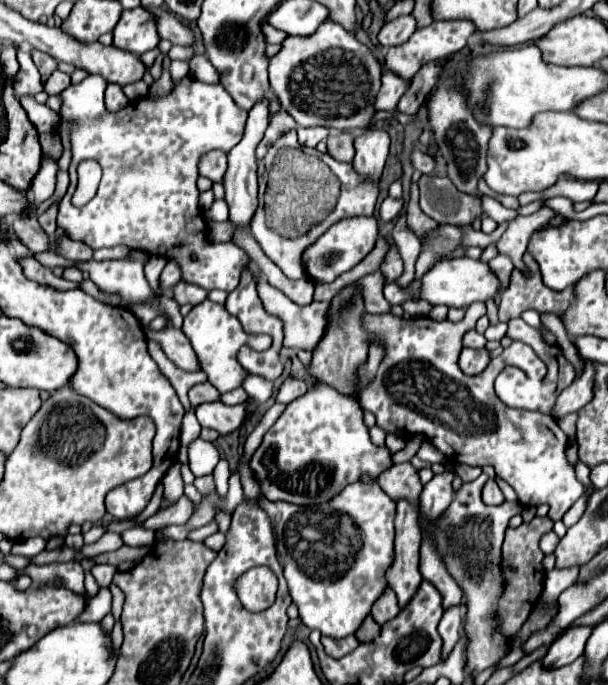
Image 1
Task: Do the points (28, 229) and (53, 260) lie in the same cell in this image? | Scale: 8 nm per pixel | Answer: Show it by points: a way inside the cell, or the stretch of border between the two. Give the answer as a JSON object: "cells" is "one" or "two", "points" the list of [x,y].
{"cells":"two","points":[[33,253],[42,253],[51,250]]}

